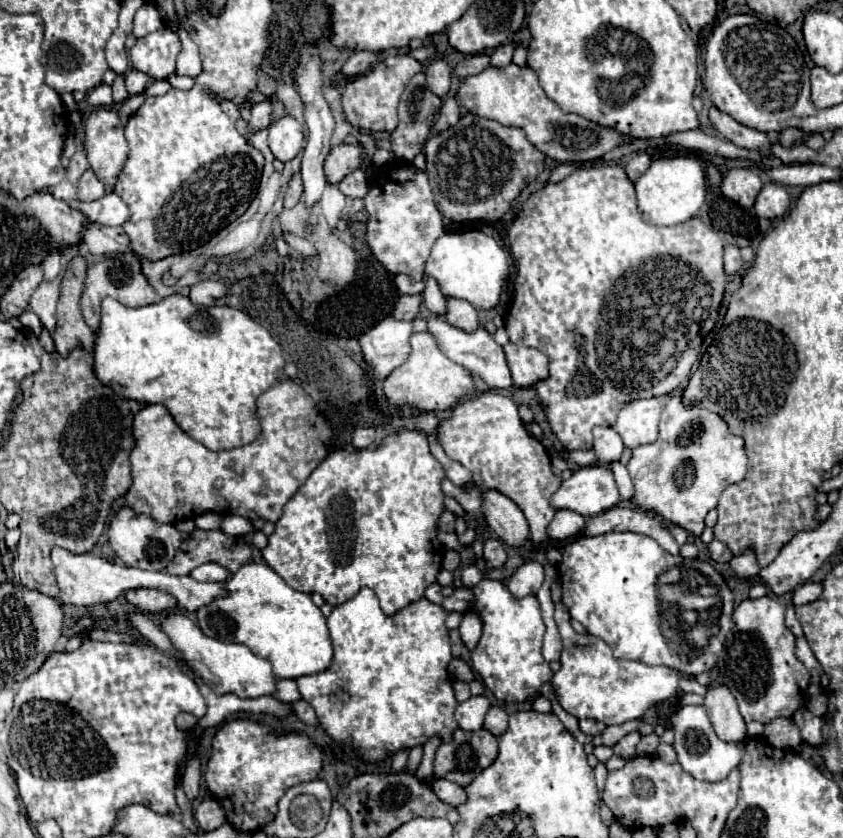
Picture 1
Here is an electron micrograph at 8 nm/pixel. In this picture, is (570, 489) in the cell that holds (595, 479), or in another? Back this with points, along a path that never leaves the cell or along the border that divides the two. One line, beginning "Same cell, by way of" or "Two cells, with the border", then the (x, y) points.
Same cell, by way of (576, 491)

